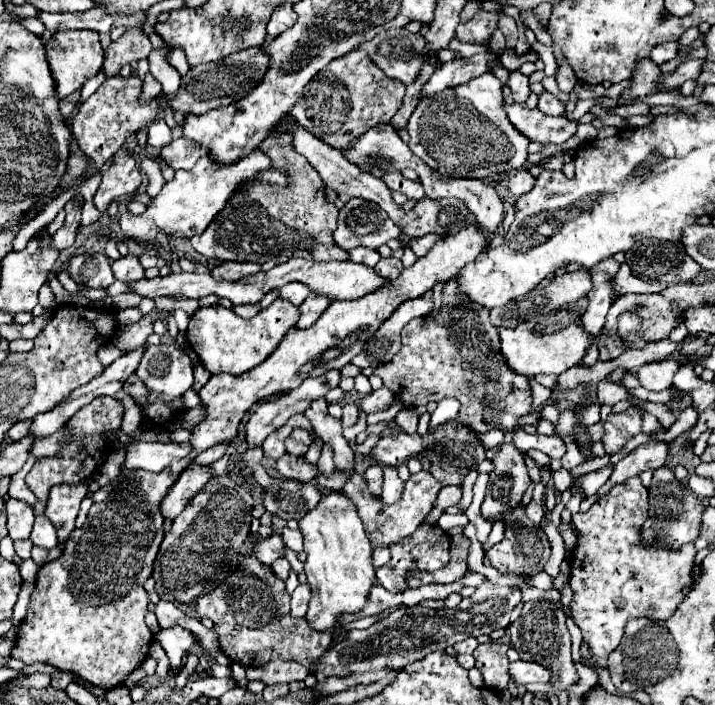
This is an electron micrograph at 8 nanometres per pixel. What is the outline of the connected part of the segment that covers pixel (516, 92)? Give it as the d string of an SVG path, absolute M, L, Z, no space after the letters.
M512 71L508 77L508 87L512 89L512 99L514 101L526 101L530 95L530 87L528 87L528 77L522 75L520 71Z

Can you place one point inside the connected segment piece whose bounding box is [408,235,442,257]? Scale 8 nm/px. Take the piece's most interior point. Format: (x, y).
(420, 247)

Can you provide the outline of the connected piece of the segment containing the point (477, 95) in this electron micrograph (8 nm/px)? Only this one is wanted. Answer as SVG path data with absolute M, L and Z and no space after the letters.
M484 73L458 87L422 97L408 121L408 143L412 152L446 177L486 179L522 169L530 141L518 133L502 109L502 81Z

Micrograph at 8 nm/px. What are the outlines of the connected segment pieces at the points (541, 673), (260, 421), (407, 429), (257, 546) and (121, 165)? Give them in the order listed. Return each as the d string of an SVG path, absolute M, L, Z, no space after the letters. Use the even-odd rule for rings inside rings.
M534 661L510 663L508 675L514 679L516 687L528 685L528 683L548 683L550 681L550 671L546 671L546 667L534 663Z
M332 369L330 373L324 373L322 377L310 377L306 379L298 389L292 389L290 393L264 401L256 407L256 411L250 415L250 421L246 425L246 443L248 449L260 447L262 441L274 431L280 429L292 415L304 413L304 409L318 397L324 397L330 389L338 387L340 371Z
M400 409L394 421L396 421L396 425L398 425L406 435L412 435L412 433L416 433L418 413L416 413L414 409Z
M272 535L268 539L256 539L254 541L254 555L260 563L272 565L276 559L284 557L284 541L280 535Z
M124 145L112 159L110 169L102 173L102 183L98 189L98 199L94 199L94 205L100 213L108 209L108 205L122 197L122 195L134 195L142 183L142 173L136 157L130 153L130 149Z

